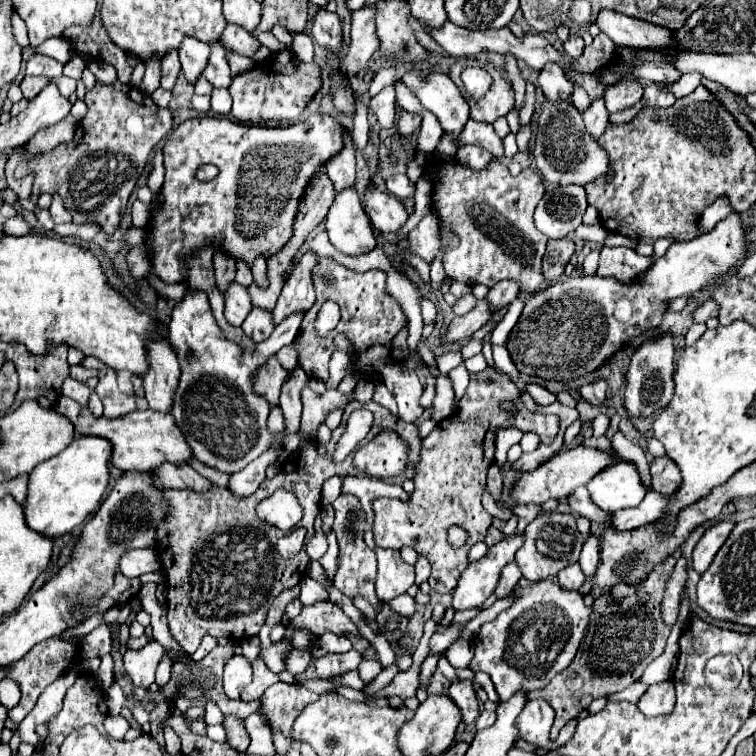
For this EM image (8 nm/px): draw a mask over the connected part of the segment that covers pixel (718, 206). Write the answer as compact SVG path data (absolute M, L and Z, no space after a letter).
M719 196L719 200L715 200L701 216L701 228L703 228L703 234L707 234L719 220L723 220L729 212L733 212L733 206L731 202L725 202L723 196Z

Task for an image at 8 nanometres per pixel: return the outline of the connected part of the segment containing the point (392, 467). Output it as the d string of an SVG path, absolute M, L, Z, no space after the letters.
M381 432L355 452L355 466L375 478L403 474L407 464L407 444L393 432Z

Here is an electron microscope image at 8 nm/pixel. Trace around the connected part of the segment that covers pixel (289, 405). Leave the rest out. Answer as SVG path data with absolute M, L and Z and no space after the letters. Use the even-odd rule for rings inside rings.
M297 366L291 372L291 378L283 384L279 404L281 404L283 412L285 412L285 430L287 432L299 432L299 422L301 422L301 398L299 398L299 392L307 382L309 382L309 378Z

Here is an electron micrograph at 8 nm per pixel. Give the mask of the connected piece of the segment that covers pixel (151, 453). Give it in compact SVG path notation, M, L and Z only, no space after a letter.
M65 396L57 402L55 412L61 412L65 418L69 418L75 432L79 432L83 436L99 436L99 438L109 440L109 444L113 448L111 462L115 468L119 468L123 472L127 472L127 470L149 472L149 468L157 468L157 464L163 464L163 462L185 464L191 458L189 446L185 444L185 438L181 436L181 432L177 432L177 426L173 424L173 416L169 416L169 414L155 412L155 410L143 410L143 412L133 410L133 412L113 418L113 420L105 418L105 416L95 418L89 408L83 408Z

